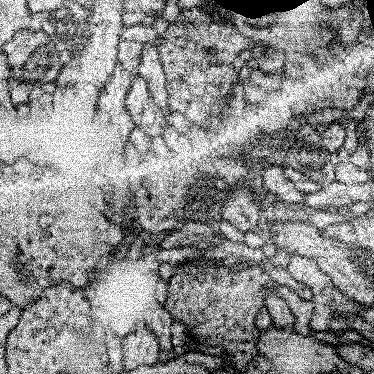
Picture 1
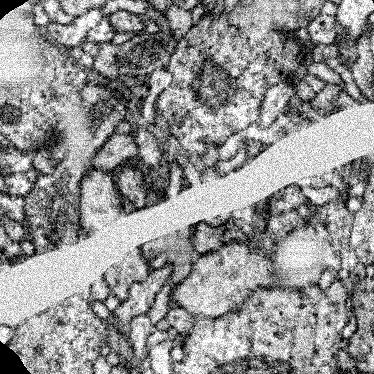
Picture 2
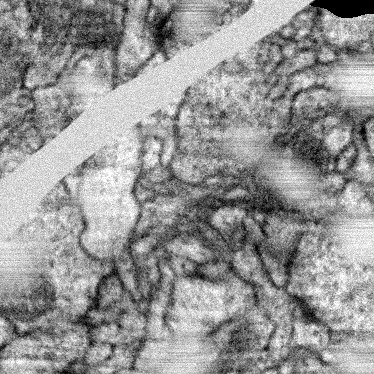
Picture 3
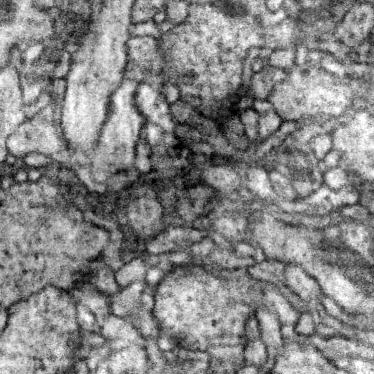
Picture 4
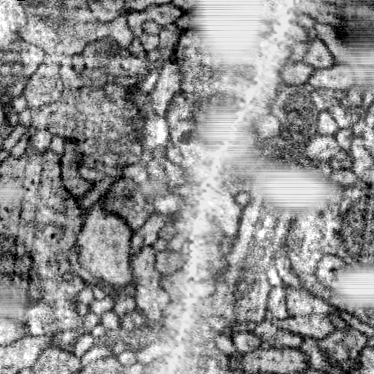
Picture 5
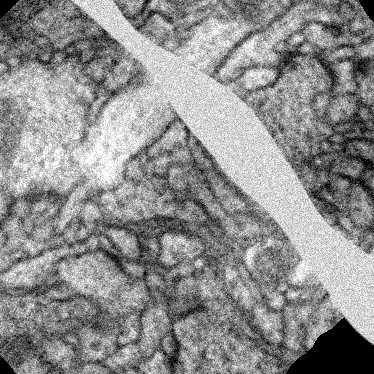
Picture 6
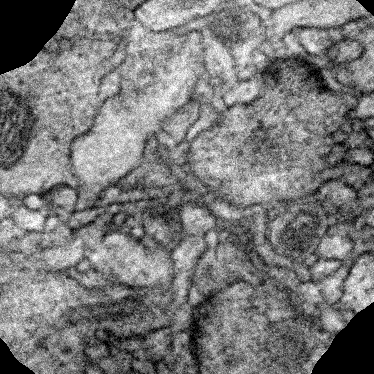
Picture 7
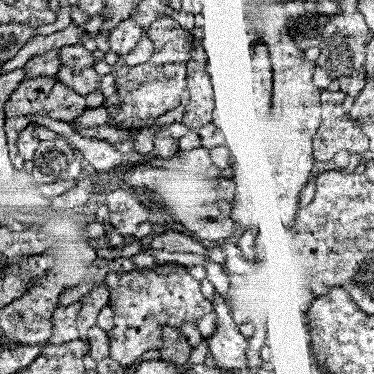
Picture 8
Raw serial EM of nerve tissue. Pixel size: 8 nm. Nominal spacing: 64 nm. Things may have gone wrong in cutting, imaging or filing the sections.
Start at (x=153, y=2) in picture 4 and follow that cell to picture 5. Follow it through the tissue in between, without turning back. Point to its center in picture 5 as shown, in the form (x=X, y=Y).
(x=186, y=1)

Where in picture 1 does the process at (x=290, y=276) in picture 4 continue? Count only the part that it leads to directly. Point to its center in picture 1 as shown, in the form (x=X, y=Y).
(x=328, y=300)

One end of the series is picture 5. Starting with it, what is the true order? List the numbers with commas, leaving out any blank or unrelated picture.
5, 2, 7, 3, 6, 8, 1, 4

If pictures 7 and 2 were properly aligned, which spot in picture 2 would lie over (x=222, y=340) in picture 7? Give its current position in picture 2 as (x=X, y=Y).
(x=22, y=122)

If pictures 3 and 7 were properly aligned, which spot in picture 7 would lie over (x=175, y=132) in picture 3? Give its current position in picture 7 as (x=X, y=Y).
(x=218, y=116)

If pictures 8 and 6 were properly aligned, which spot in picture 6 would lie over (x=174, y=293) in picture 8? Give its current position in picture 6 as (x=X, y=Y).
(x=91, y=276)

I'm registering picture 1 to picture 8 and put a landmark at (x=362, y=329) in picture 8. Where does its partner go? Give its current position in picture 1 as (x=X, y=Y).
(x=38, y=328)

